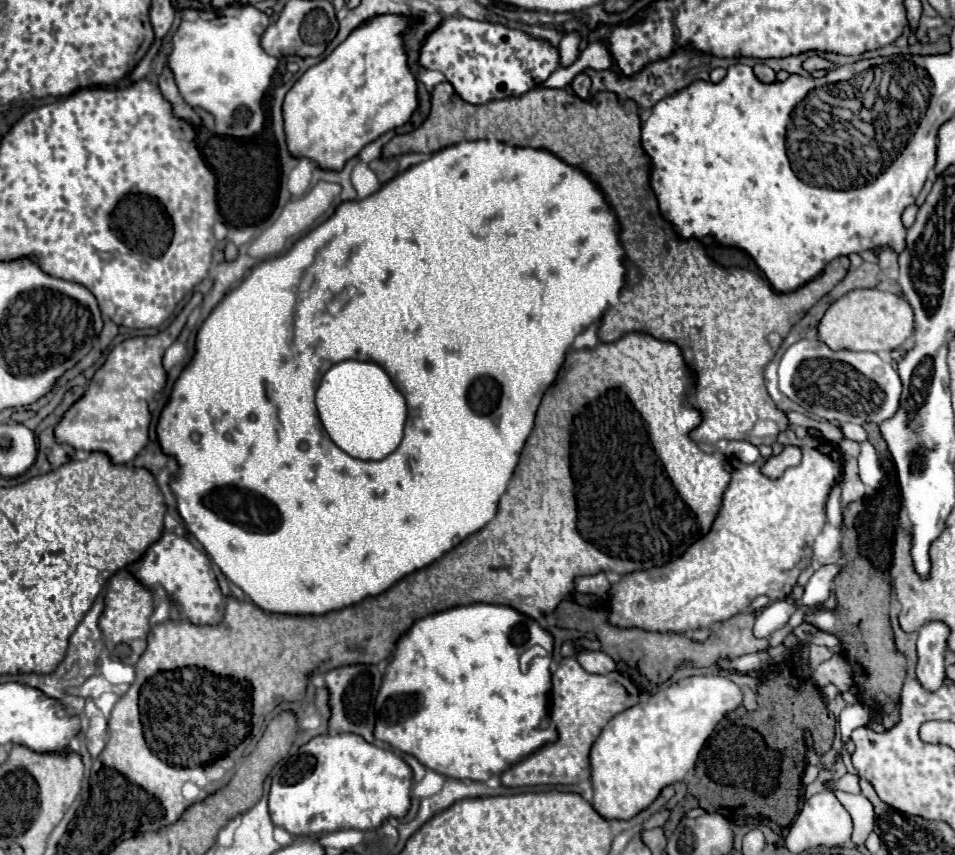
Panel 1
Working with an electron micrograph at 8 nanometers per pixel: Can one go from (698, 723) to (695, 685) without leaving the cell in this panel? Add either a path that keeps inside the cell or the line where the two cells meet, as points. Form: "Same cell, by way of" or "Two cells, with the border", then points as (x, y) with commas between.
Same cell, by way of (695, 704)

